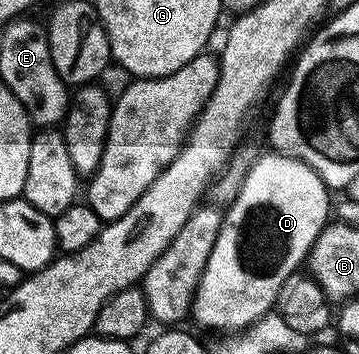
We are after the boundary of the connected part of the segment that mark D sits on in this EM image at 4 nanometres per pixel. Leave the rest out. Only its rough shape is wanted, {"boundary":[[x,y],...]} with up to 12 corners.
{"boundary":[[278,153],[248,166],[189,310],[247,329],[329,222],[329,188]]}

